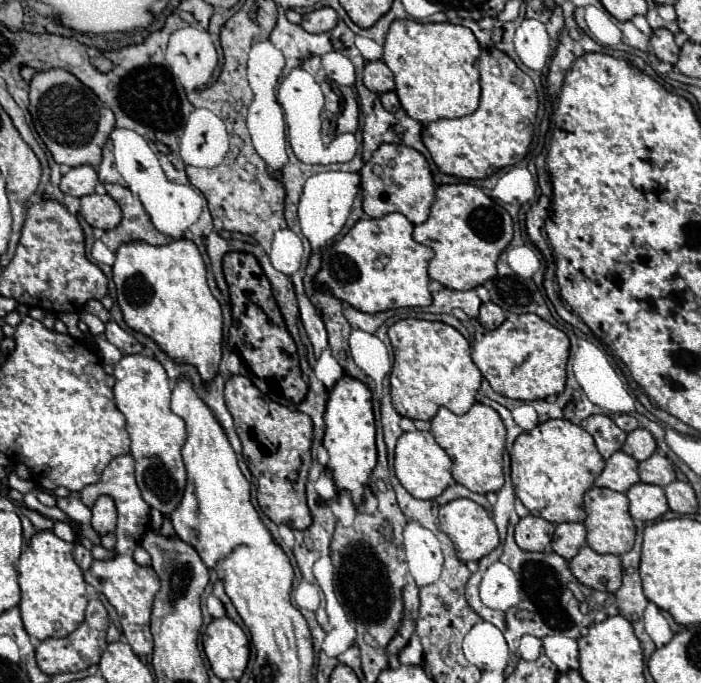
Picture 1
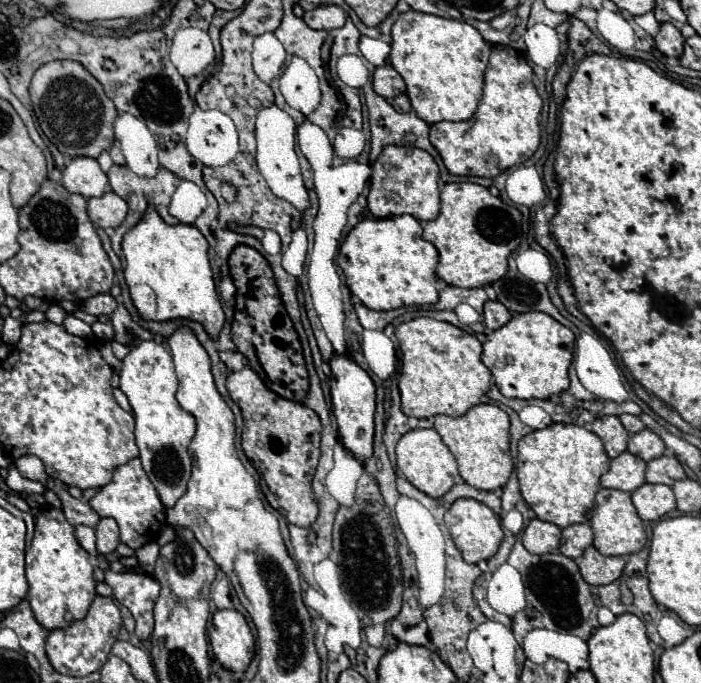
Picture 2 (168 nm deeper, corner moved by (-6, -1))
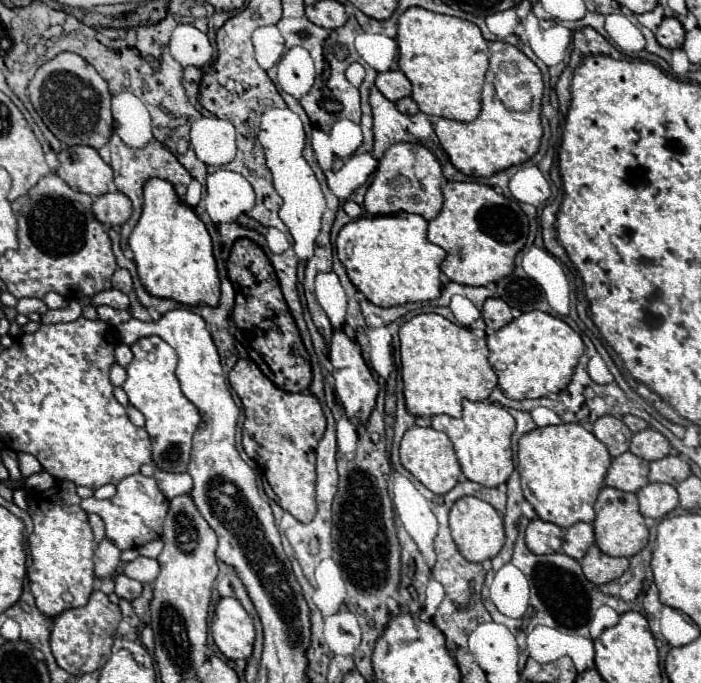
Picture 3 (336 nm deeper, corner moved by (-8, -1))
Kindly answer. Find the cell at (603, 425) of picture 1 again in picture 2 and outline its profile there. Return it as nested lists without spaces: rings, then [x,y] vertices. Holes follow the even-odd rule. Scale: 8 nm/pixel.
[[[597,417],[593,421],[593,431],[601,437],[607,455],[613,459],[617,455],[621,455],[627,449],[627,441],[629,441],[629,431],[621,425],[619,417]]]

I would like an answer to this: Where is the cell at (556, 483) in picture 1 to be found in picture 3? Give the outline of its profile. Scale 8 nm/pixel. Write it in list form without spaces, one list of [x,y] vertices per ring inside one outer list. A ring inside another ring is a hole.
[[[561,423],[561,425],[551,425],[551,427],[537,427],[531,433],[523,435],[519,439],[517,449],[517,471],[521,475],[521,487],[523,487],[523,495],[525,499],[533,505],[533,509],[537,511],[537,515],[543,521],[555,523],[563,529],[579,523],[579,521],[587,521],[591,523],[595,519],[595,511],[593,505],[597,501],[597,495],[603,487],[607,469],[611,465],[611,455],[607,451],[607,447],[589,431],[585,431],[581,425],[577,423]]]

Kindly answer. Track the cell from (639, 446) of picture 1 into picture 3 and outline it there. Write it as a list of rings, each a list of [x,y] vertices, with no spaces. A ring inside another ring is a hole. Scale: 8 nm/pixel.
[[[645,429],[633,435],[631,439],[631,453],[645,459],[645,461],[657,461],[669,455],[669,441],[655,429]]]

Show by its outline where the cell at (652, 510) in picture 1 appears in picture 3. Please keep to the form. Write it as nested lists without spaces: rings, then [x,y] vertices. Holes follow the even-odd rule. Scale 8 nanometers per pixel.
[[[649,483],[637,491],[637,499],[641,515],[653,519],[665,517],[669,511],[673,511],[679,505],[677,491],[669,483]]]

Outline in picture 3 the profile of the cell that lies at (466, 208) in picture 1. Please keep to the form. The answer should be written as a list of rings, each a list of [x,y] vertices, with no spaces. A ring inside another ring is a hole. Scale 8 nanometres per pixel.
[[[449,181],[443,187],[443,195],[445,195],[443,209],[435,219],[429,221],[427,231],[427,239],[447,251],[447,259],[441,263],[441,271],[451,281],[461,285],[487,285],[511,275],[515,269],[515,255],[523,249],[529,235],[529,219],[521,211],[521,207],[515,201],[509,201],[507,197],[495,193],[493,187],[483,183]]]

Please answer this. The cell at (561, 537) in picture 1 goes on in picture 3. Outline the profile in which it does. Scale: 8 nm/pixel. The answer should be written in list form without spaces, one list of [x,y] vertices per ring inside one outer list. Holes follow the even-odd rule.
[[[575,523],[565,531],[563,539],[563,553],[567,553],[573,559],[581,559],[587,549],[595,543],[593,525],[591,523]]]

